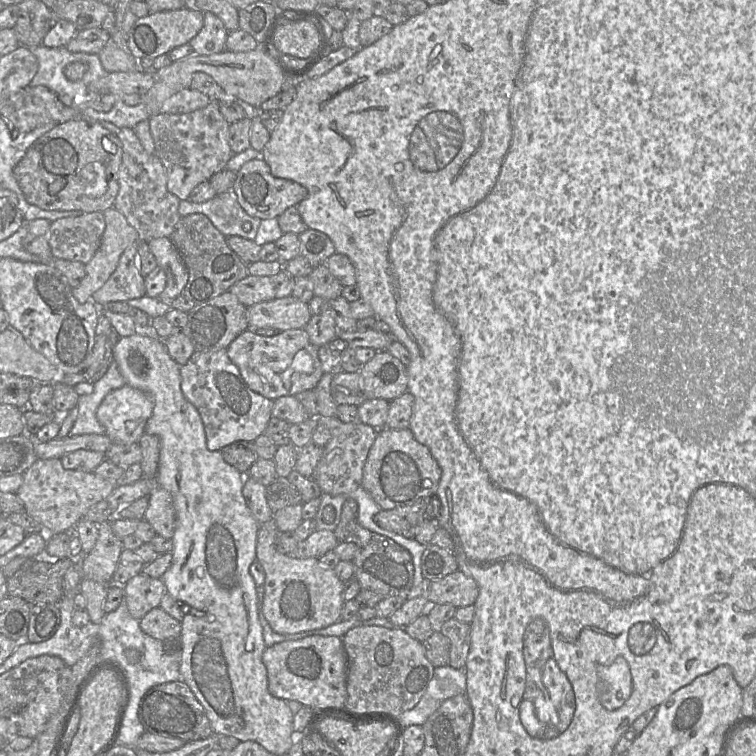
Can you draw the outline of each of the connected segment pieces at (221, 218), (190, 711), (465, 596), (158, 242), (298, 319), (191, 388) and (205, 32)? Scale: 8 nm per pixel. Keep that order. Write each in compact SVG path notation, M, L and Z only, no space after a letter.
M233 191L217 194L203 203L182 200L179 204L179 214L181 217L203 214L225 237L240 236L254 241L262 220L248 215L240 206Z
M181 681L167 682L149 689L142 697L138 718L145 732L185 742L201 740L215 735L204 707L191 689Z
M460 570L426 583L426 598L430 605L451 604L456 608L469 606L475 603L478 595L477 582Z
M161 237L147 242L158 267L166 274L166 287L157 297L164 303L170 303L180 296L188 281L185 263L170 237Z
M293 297L274 298L247 307L249 330L271 328L278 332L305 329L311 318L309 303Z
M226 349L195 351L187 363L180 366L180 375L184 397L196 407L202 418L209 450L220 451L236 441L254 442L264 434L272 418L273 401L247 386Z
M203 12L204 25L190 41L197 55L212 55L226 50L228 30L222 20L211 12Z

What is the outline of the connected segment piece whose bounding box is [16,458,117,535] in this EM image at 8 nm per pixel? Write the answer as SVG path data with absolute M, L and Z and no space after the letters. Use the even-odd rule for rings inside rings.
M58 458L37 459L22 474L22 478L22 485L16 495L23 502L26 513L42 524L46 535L62 533L74 528L91 506L108 497L117 486L116 483L98 476L95 472L66 469Z

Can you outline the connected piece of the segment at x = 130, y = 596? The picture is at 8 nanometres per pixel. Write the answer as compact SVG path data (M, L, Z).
M140 572L124 585L125 601L129 613L140 621L151 609L159 607L166 587L160 578Z

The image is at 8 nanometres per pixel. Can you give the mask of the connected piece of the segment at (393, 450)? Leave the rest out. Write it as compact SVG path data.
M381 428L371 446L363 468L361 486L380 507L390 510L411 506L418 500L436 494L441 468L431 451L418 442L410 428Z

